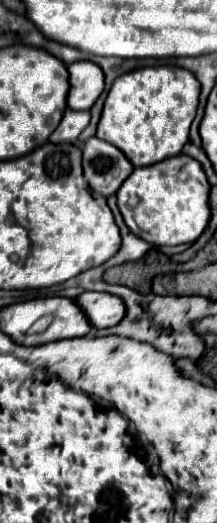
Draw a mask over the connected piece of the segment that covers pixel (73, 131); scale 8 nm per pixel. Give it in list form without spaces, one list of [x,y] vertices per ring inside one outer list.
[[[66,109],[60,125],[50,135],[52,143],[76,143],[78,135],[84,131],[84,127],[90,123],[90,111],[72,111]]]

